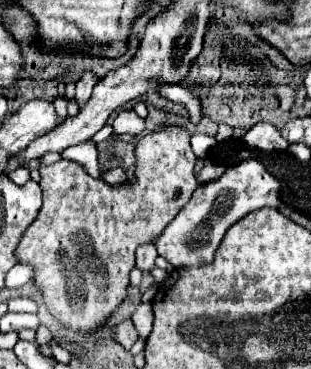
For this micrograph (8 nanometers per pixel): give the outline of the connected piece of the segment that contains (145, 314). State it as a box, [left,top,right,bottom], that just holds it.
[132,308,154,338]

